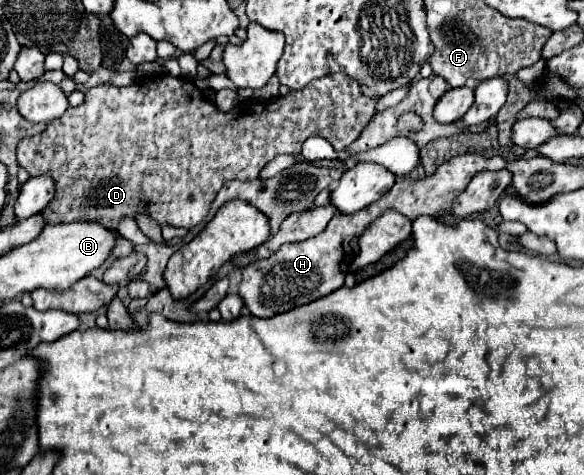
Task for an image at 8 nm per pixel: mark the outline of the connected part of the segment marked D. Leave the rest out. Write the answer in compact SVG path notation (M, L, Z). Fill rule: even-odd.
M159 75L159 77L147 77L141 79L133 85L127 87L117 87L117 85L97 85L91 87L85 93L85 101L79 107L69 107L59 119L51 121L47 125L47 129L35 137L27 137L19 143L17 147L17 161L21 167L25 167L29 171L31 177L37 175L51 175L55 179L55 199L51 201L51 205L41 213L49 223L71 223L71 221L99 221L105 227L117 229L119 219L121 217L131 217L133 219L133 211L143 209L147 211L159 225L169 223L173 227L183 227L183 229L191 229L193 225L201 223L205 219L205 215L211 209L211 203L215 199L215 195L219 193L219 189L223 187L225 181L229 179L257 179L259 171L277 155L299 155L301 153L301 145L309 135L319 135L323 139L327 139L335 151L343 151L347 145L351 145L363 131L363 127L371 121L371 117L375 115L375 103L377 99L367 99L365 95L359 95L359 83L355 83L355 79L351 79L349 75L325 75L321 79L311 81L307 87L299 89L299 91L289 91L285 97L277 97L275 101L267 101L267 103L239 103L235 109L231 109L229 113L223 113L217 109L215 103L209 103L203 99L201 91L191 83L191 81L183 81L181 77L171 77L171 75Z

